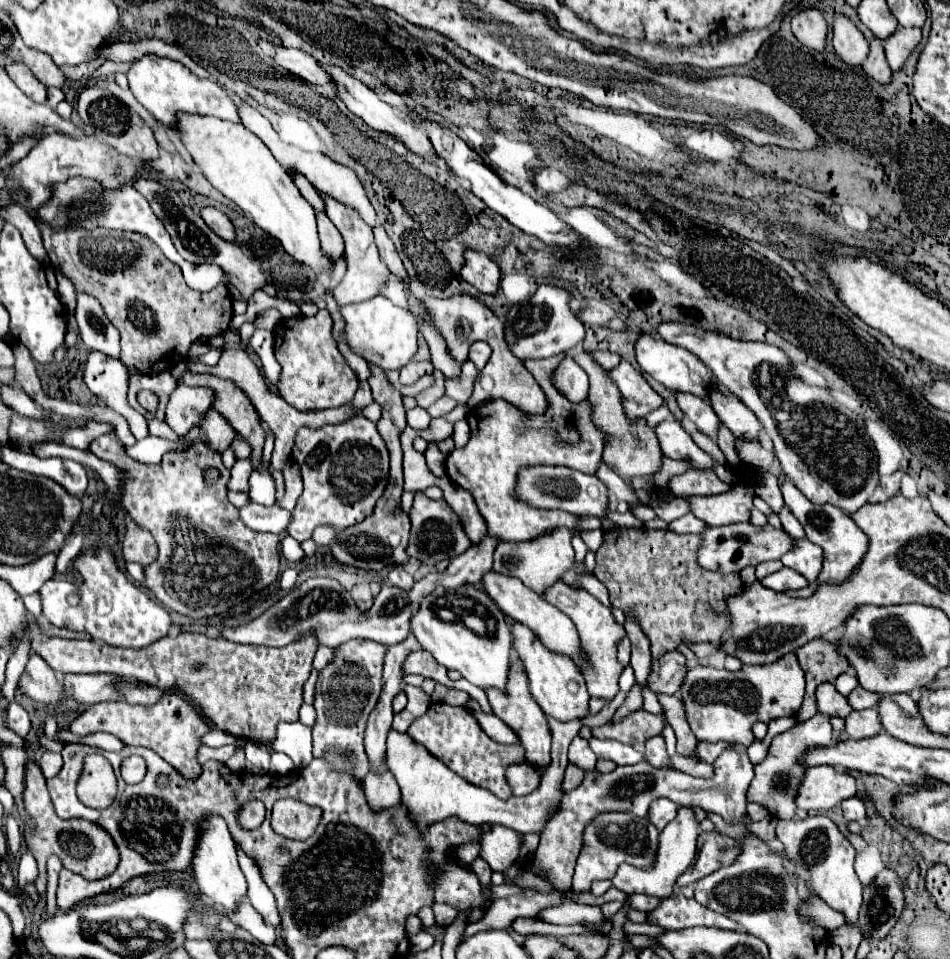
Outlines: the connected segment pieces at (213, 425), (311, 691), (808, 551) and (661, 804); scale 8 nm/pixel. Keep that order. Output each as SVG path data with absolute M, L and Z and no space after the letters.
M216 410L206 412L206 416L202 420L202 432L204 432L204 438L208 440L210 448L214 448L216 452L224 452L226 448L230 448L230 444L238 436L236 430L228 424L228 420Z
M313 668L303 687L303 700L305 703L313 704L317 679L318 672Z
M800 540L798 548L786 552L786 556L780 558L784 566L798 570L806 580L816 582L818 572L822 572L822 562L824 562L824 552L820 546L810 544L810 540Z
M658 798L658 800L654 800L654 802L650 804L648 820L650 820L658 830L664 830L664 826L674 820L676 808L678 808L678 804L674 804L672 800L668 800L668 798Z

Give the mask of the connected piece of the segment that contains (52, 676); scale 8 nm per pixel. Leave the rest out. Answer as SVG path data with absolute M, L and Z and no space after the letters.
M34 652L28 654L28 664L18 680L16 690L44 704L60 704L64 700L64 692L58 684L56 672Z

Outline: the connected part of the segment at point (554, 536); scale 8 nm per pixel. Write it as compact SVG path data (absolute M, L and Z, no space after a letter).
M582 516L580 522L578 522L578 528L575 530L558 528L558 532L550 532L544 538L530 540L530 542L501 541L498 544L498 548L496 548L496 552L494 552L494 568L492 570L516 576L528 588L532 588L534 592L542 594L544 588L548 588L550 584L554 584L554 580L558 580L568 570L574 570L576 574L586 574L586 564L578 562L574 558L574 548L570 544L570 538L585 530L595 529L601 529L600 520L593 516Z

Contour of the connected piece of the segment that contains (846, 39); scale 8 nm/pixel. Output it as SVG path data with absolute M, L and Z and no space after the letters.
M834 14L832 44L836 54L852 66L860 66L868 56L868 40L858 30L858 26L844 14Z

